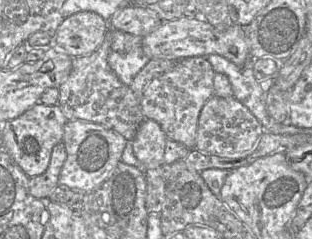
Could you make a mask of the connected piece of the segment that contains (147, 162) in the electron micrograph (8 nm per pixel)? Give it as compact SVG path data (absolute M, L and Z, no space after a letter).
M145 118L139 126L132 143L133 153L147 169L156 168L164 164L164 154L167 136L160 125Z

